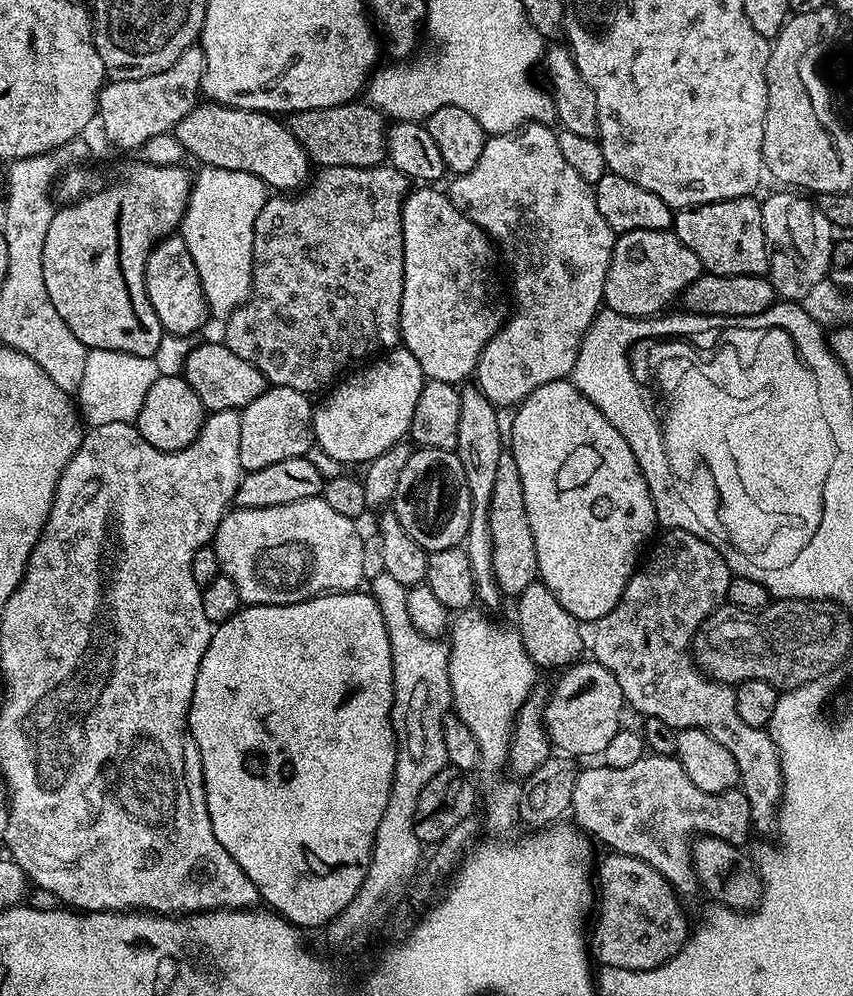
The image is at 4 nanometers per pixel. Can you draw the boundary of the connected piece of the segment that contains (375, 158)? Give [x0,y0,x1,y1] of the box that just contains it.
[286,102,389,168]

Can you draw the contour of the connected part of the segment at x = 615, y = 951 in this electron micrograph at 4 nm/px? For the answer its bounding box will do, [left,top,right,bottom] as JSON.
[590,851,690,970]

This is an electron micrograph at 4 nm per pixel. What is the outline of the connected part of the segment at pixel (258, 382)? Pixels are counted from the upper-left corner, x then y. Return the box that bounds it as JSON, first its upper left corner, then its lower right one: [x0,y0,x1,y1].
[183,342,266,414]

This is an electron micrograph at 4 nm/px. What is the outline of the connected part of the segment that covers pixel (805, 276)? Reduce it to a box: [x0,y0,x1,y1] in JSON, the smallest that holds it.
[761,191,836,302]

